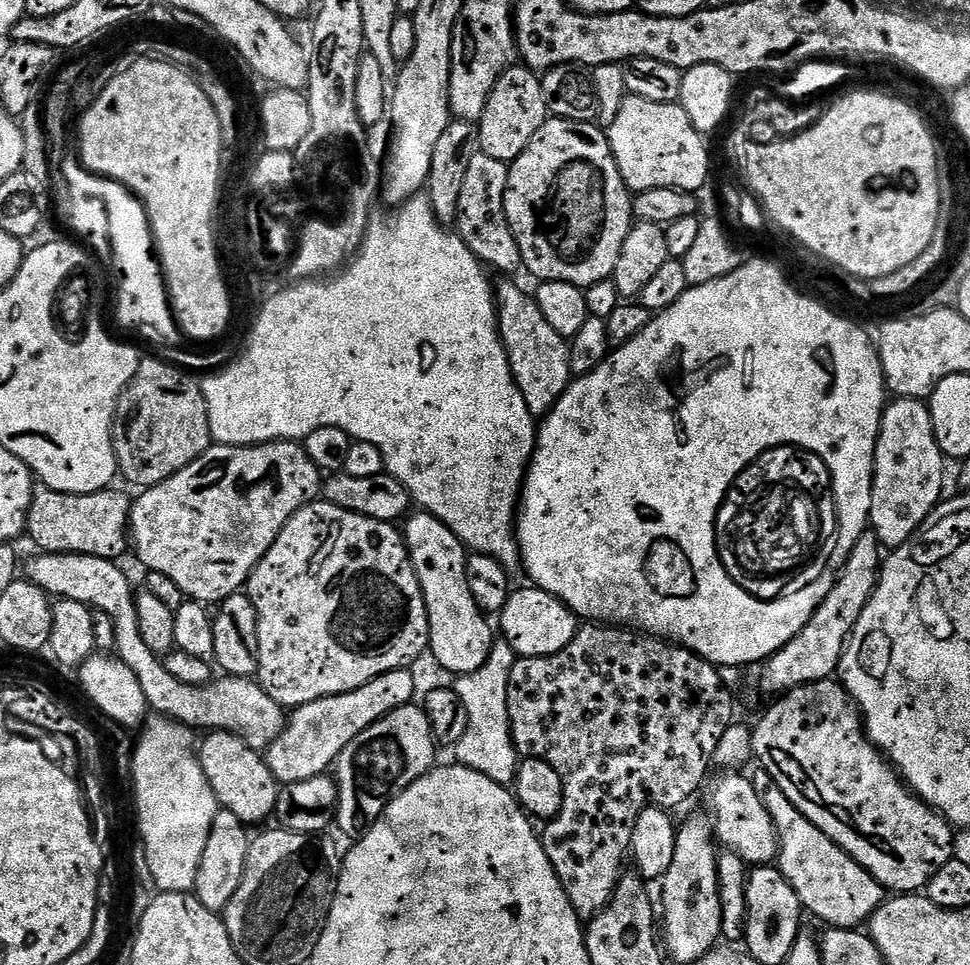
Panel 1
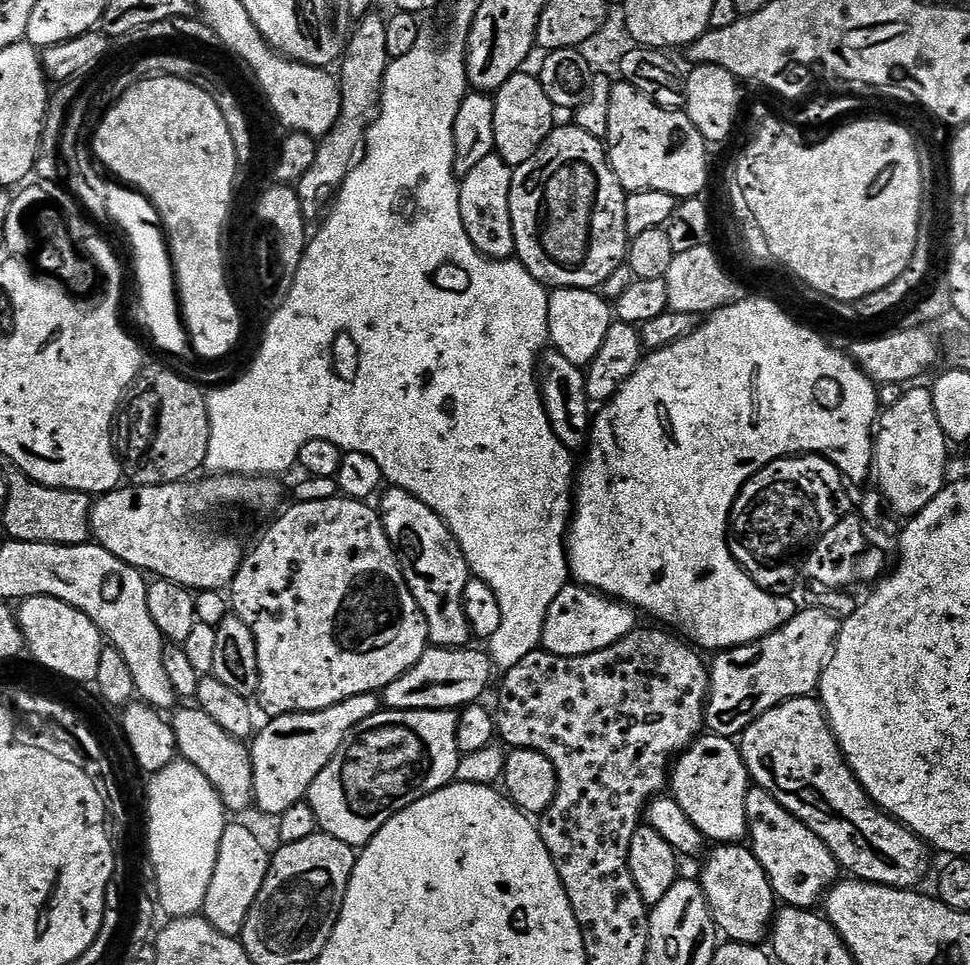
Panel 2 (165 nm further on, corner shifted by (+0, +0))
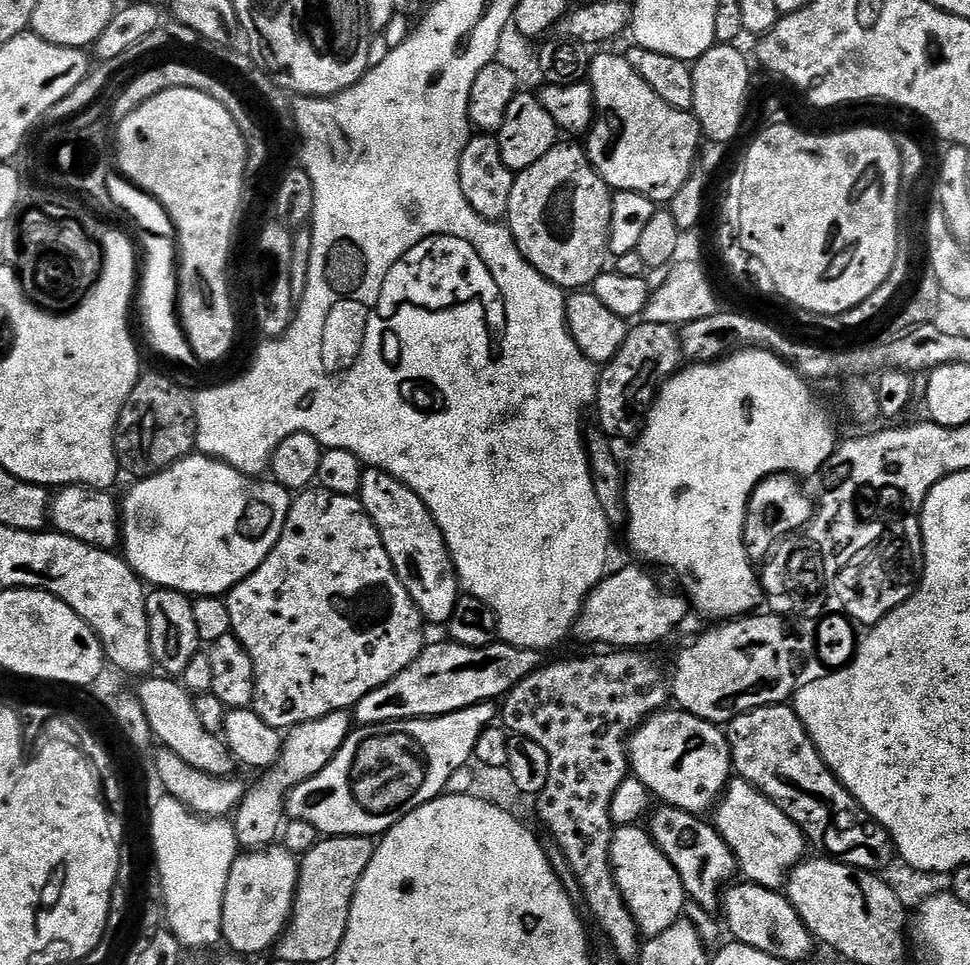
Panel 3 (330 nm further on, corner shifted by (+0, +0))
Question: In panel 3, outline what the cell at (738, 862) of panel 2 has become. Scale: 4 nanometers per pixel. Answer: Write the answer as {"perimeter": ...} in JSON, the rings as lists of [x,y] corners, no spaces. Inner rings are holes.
{"perimeter":[[[671,806],[658,808],[651,813],[646,824],[652,841],[666,854],[674,870],[678,870],[687,899],[696,900],[692,902],[705,908],[708,913],[715,913],[715,908],[717,911],[721,907],[722,893],[737,879],[736,855],[716,829],[715,823],[708,821],[707,824],[703,815]]]}

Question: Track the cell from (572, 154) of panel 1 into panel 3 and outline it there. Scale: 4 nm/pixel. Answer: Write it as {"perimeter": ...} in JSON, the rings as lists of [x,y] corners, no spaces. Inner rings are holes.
{"perimeter":[[[557,143],[534,166],[519,173],[512,181],[510,206],[506,217],[506,226],[512,231],[522,255],[532,263],[550,282],[565,290],[587,289],[603,274],[610,264],[608,239],[612,225],[612,197],[613,189],[599,174],[587,151],[580,148],[579,143]]]}

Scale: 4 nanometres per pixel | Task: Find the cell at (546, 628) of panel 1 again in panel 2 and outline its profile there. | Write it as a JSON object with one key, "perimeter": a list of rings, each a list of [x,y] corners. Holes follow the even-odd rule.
{"perimeter":[[[570,582],[562,594],[554,598],[554,606],[550,606],[550,614],[546,614],[543,651],[559,656],[585,656],[606,650],[606,646],[614,646],[614,642],[636,631],[636,616],[638,617],[637,609],[632,605],[613,600],[603,592],[595,592],[583,584]]]}

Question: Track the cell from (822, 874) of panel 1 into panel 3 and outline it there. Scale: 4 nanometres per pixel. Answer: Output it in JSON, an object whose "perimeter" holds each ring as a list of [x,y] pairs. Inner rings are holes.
{"perimeter":[[[733,779],[722,799],[714,809],[716,829],[736,855],[739,871],[745,881],[760,884],[763,888],[785,887],[793,868],[805,859],[805,829],[794,823],[788,813],[765,796],[754,784],[746,780]]]}

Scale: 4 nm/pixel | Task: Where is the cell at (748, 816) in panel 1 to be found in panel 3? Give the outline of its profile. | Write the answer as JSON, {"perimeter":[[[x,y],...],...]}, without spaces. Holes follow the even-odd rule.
{"perimeter":[[[661,710],[656,715],[648,717],[632,733],[628,741],[631,771],[648,787],[649,793],[657,801],[687,812],[707,813],[707,808],[708,811],[715,809],[733,779],[732,747],[728,744],[728,737],[721,725],[711,724],[709,720],[703,720],[683,710],[668,711]]]}

